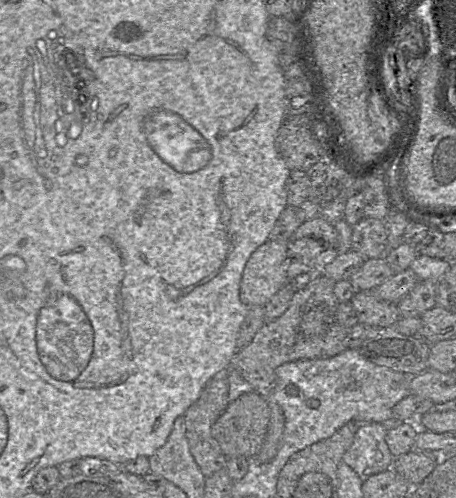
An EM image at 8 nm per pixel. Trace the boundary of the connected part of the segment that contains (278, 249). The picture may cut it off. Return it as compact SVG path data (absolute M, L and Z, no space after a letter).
M267 240L248 259L240 282L240 300L247 306L264 306L286 285L287 241Z

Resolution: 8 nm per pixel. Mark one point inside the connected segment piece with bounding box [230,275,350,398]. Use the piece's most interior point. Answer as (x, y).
(308, 329)

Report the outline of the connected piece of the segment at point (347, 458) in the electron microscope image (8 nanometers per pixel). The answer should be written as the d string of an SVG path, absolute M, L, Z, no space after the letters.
M380 423L362 424L353 443L343 456L343 462L364 482L393 466L394 457L386 442L388 426Z

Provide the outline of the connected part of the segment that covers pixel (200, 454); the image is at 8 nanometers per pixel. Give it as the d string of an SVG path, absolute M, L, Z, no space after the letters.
M229 368L213 376L205 385L200 398L184 414L186 437L189 448L203 475L207 478L226 468L227 457L211 434L213 424L220 418L229 405Z

